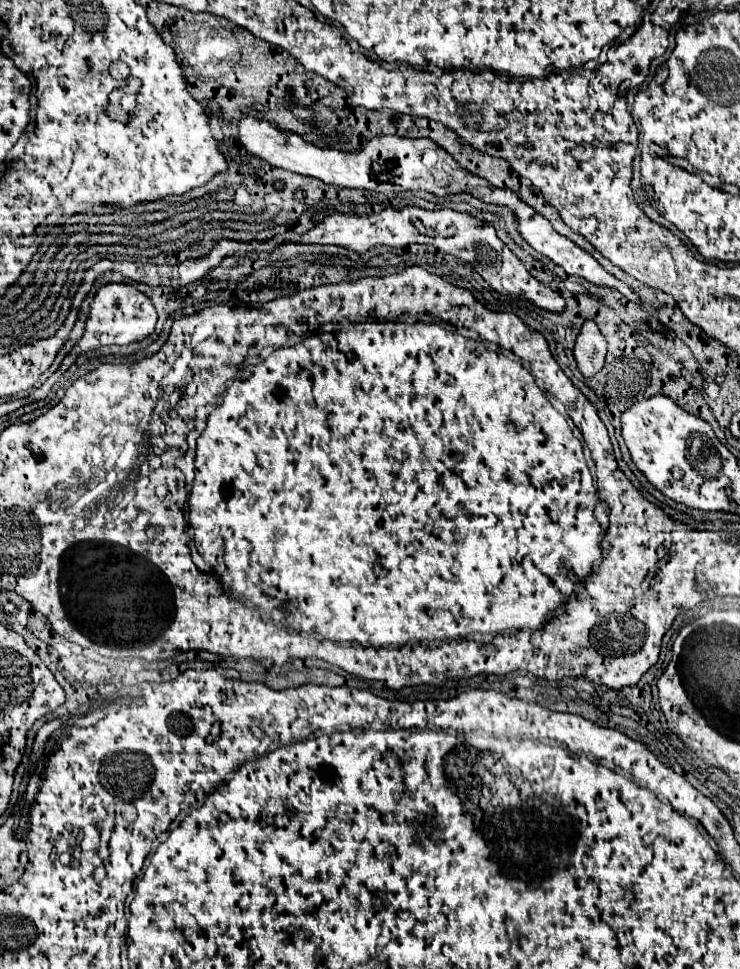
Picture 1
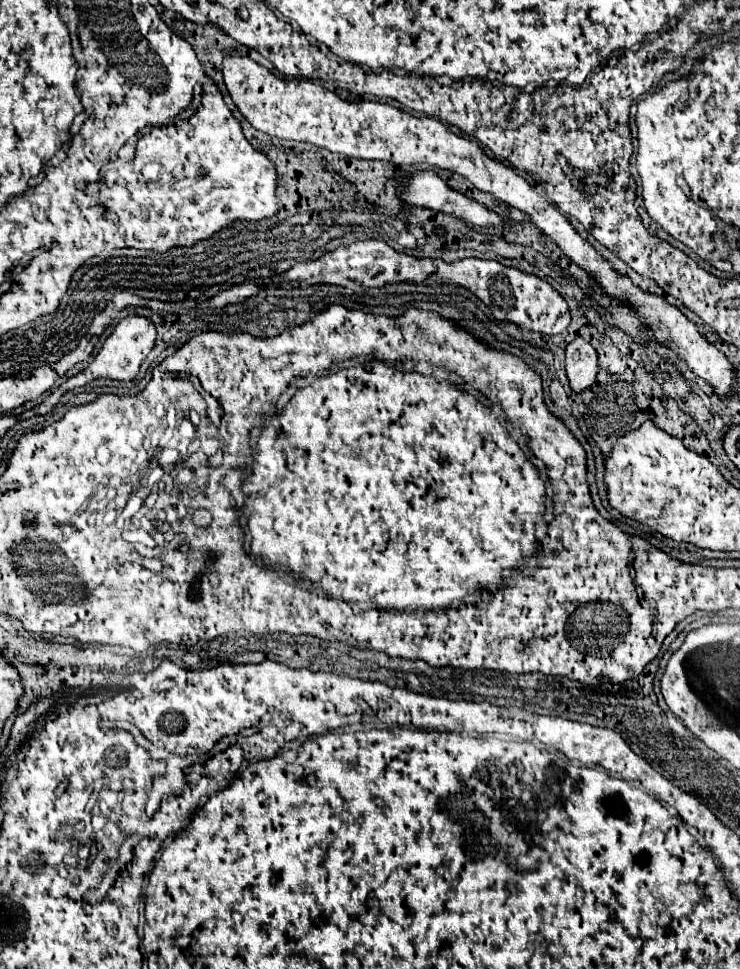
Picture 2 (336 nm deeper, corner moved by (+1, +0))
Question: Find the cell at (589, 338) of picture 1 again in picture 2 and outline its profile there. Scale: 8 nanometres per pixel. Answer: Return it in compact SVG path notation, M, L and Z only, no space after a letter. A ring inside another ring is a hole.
M574 339L566 347L566 375L574 391L588 389L598 375L598 351L584 339Z

